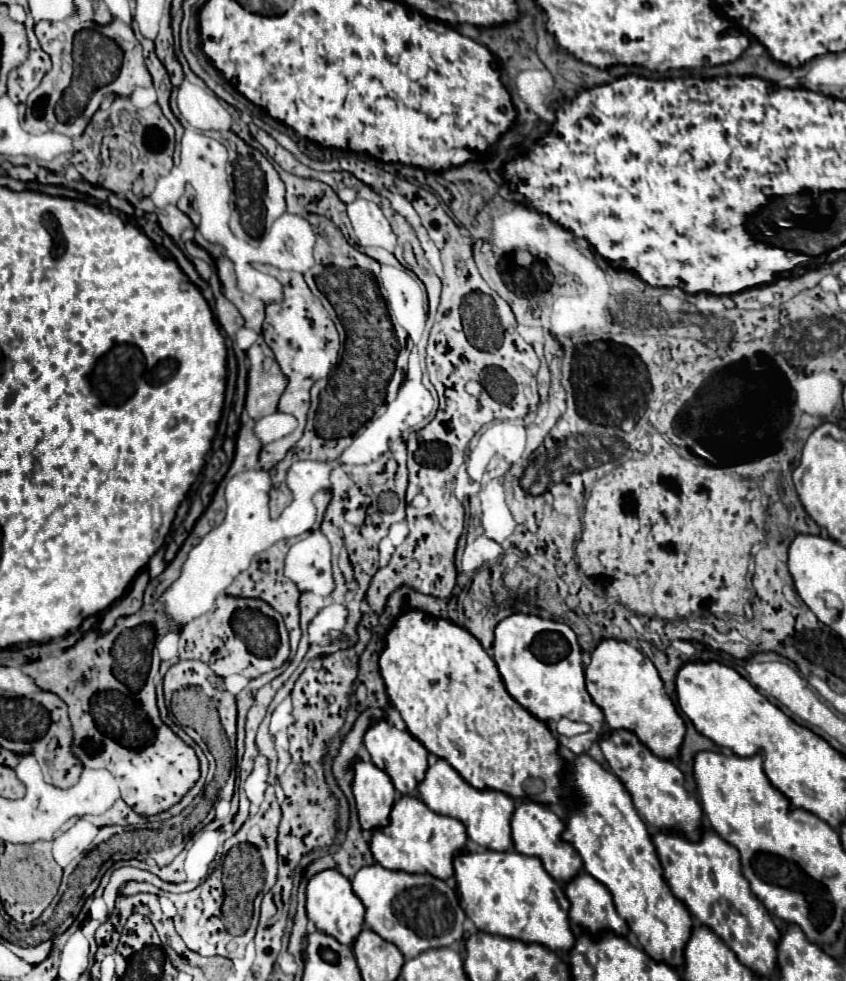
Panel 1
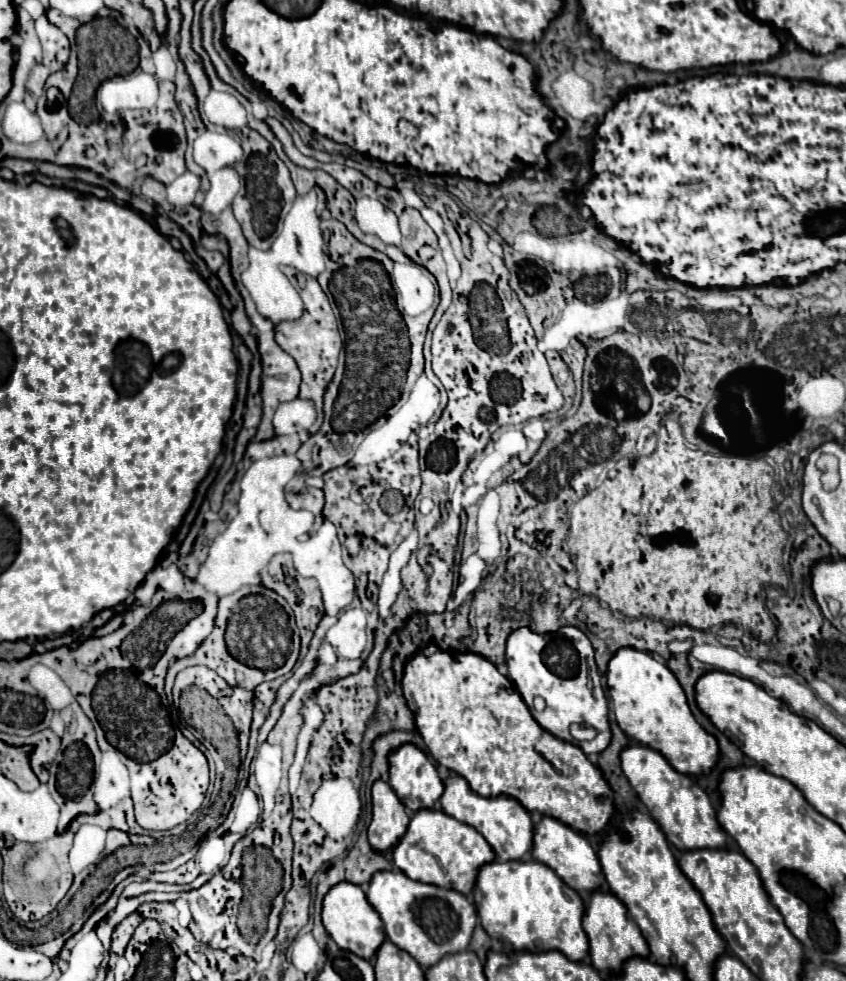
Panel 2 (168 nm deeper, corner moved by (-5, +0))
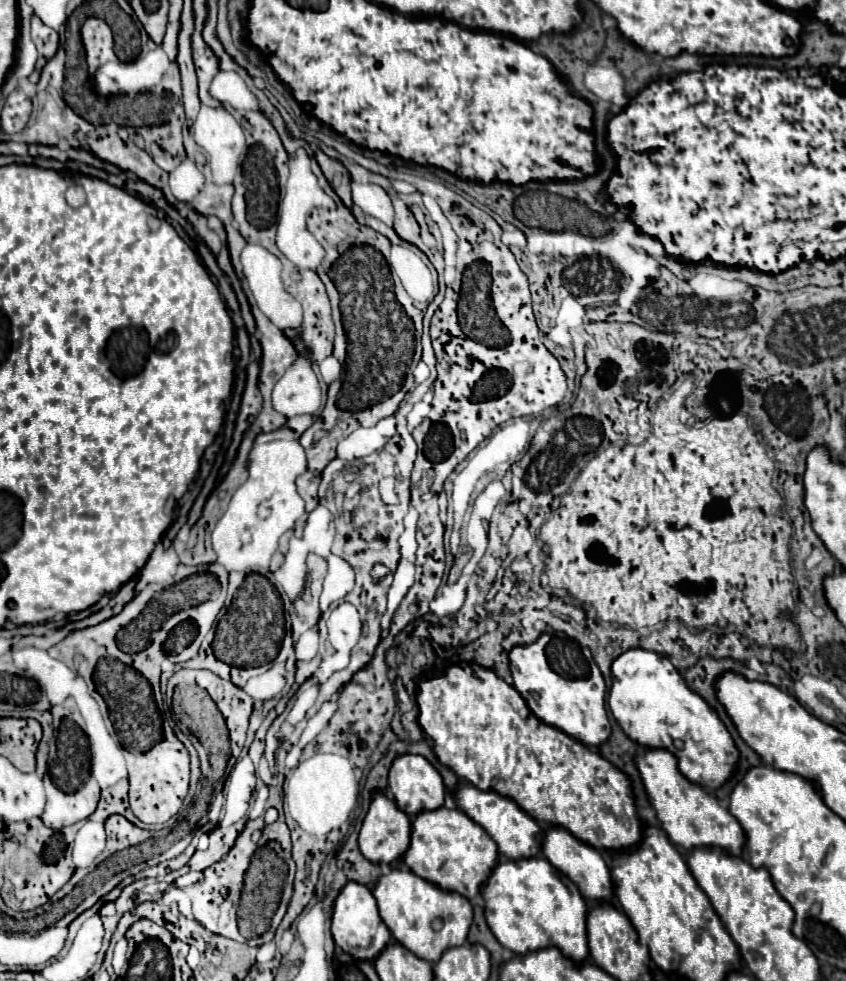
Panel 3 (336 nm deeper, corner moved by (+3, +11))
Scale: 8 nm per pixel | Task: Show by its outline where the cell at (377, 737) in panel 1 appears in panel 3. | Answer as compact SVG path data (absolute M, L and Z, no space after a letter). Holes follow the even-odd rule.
M400 756L398 760L394 760L392 768L390 768L390 776L388 776L388 788L394 794L394 802L396 806L406 812L408 816L416 816L420 812L426 810L436 810L444 806L444 798L446 798L446 786L442 782L442 776L438 774L438 770L422 756Z

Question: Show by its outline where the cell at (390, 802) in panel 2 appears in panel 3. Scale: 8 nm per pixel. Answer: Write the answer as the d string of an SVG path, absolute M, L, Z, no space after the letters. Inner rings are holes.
M378 792L378 796L374 796L370 810L368 810L368 814L362 822L362 830L360 830L360 836L358 836L360 852L374 864L390 864L394 860L402 860L404 852L410 846L410 830L412 830L410 816L406 812L402 812L382 792Z

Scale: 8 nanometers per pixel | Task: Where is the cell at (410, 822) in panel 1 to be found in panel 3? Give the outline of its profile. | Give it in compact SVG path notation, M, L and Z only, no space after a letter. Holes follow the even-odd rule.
M438 808L420 812L412 822L412 842L404 854L404 864L420 878L436 884L444 892L456 892L464 898L480 894L490 872L498 864L498 846L486 830L470 820L462 810Z

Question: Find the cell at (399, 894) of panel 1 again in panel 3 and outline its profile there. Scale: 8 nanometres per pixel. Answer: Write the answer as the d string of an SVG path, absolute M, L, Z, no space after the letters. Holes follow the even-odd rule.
M400 868L384 874L372 892L378 902L382 920L392 932L392 938L418 958L434 964L440 960L444 950L462 946L466 942L472 924L472 906L464 896L454 892L442 892L414 872Z

